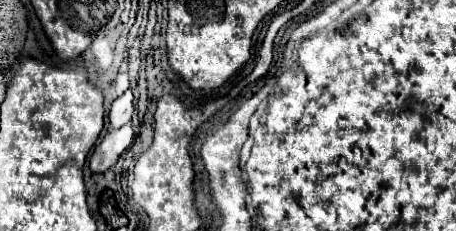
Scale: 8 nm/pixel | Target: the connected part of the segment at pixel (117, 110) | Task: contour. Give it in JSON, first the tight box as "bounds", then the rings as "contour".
{"bounds":[110,89,134,127],"contour":[[[128,89],[124,95],[120,95],[114,103],[112,103],[112,109],[110,109],[110,123],[112,127],[122,127],[126,123],[130,123],[132,119],[132,113],[134,113],[134,97],[132,97],[132,91]]]}

